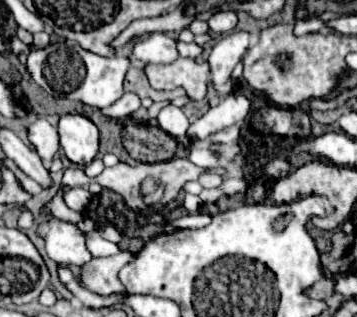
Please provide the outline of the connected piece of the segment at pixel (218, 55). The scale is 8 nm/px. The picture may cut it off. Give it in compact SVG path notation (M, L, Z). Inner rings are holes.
M231 32L229 36L221 38L213 46L211 56L209 56L209 66L211 66L211 78L219 92L219 98L225 98L231 92L229 76L233 68L237 66L237 62L247 52L249 42L251 42L249 32Z

